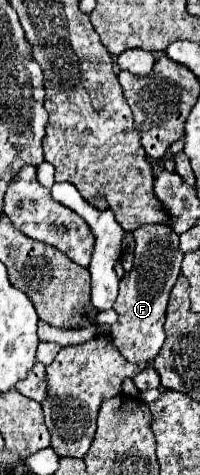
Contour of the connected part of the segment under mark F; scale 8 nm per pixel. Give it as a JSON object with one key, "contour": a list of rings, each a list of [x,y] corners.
{"contour":[[[145,224],[133,232],[135,236],[135,262],[131,272],[119,284],[119,298],[113,310],[119,314],[111,324],[113,346],[129,360],[153,360],[165,340],[165,308],[173,284],[181,272],[183,252],[179,250],[179,236],[167,224]]]}

